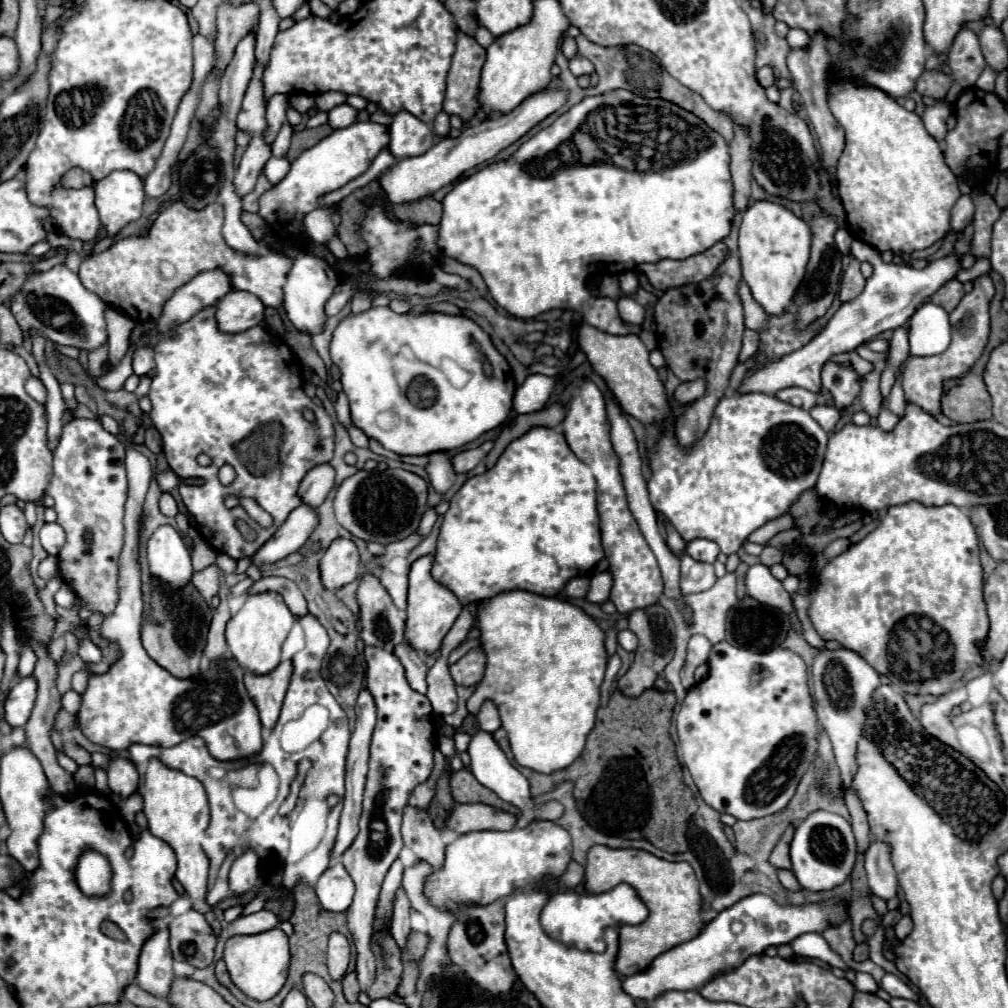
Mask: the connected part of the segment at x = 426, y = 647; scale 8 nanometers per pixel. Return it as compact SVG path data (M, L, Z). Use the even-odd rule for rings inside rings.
M423 556L413 562L409 572L409 596L407 596L407 620L405 620L405 640L415 648L419 654L435 654L441 648L445 634L451 630L453 622L461 614L461 602L457 596L437 584L431 578L433 556Z

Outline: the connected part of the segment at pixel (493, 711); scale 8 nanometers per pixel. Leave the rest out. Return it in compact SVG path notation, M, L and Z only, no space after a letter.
M489 700L483 702L483 706L477 714L477 724L479 724L479 730L489 732L489 734L493 734L497 728L501 728L501 718L499 718L499 712L493 702L489 702Z

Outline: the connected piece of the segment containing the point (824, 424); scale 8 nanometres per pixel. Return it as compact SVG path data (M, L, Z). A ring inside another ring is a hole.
M815 406L810 410L810 415L826 432L834 431L835 424L841 418L835 406Z

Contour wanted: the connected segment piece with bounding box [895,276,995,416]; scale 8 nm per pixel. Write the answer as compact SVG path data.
M979 276L975 286L969 294L963 296L959 306L949 314L951 322L951 344L943 354L937 356L909 356L899 368L897 378L901 380L905 400L919 406L923 412L937 416L941 414L941 396L943 396L943 382L953 378L963 378L975 360L983 354L987 340L989 340L989 304L995 296L995 288L989 276Z

